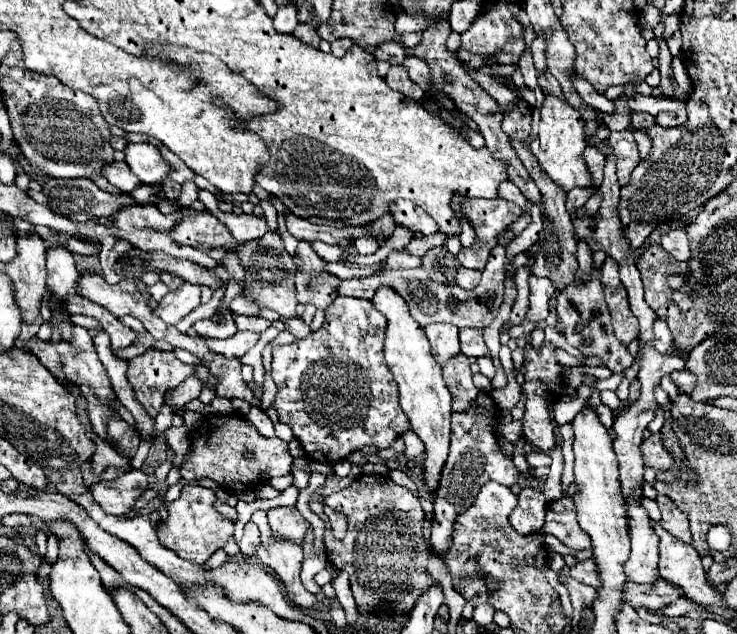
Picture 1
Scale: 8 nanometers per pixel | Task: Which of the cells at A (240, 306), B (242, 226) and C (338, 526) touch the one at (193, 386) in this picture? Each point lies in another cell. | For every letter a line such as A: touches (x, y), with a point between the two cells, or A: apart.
A: apart
B: apart
C: apart

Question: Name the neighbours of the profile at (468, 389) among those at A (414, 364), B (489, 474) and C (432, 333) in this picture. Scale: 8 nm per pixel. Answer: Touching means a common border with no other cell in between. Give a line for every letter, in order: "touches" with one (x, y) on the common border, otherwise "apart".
A: touches (447, 388)
B: touches (469, 406)
C: touches (450, 359)

